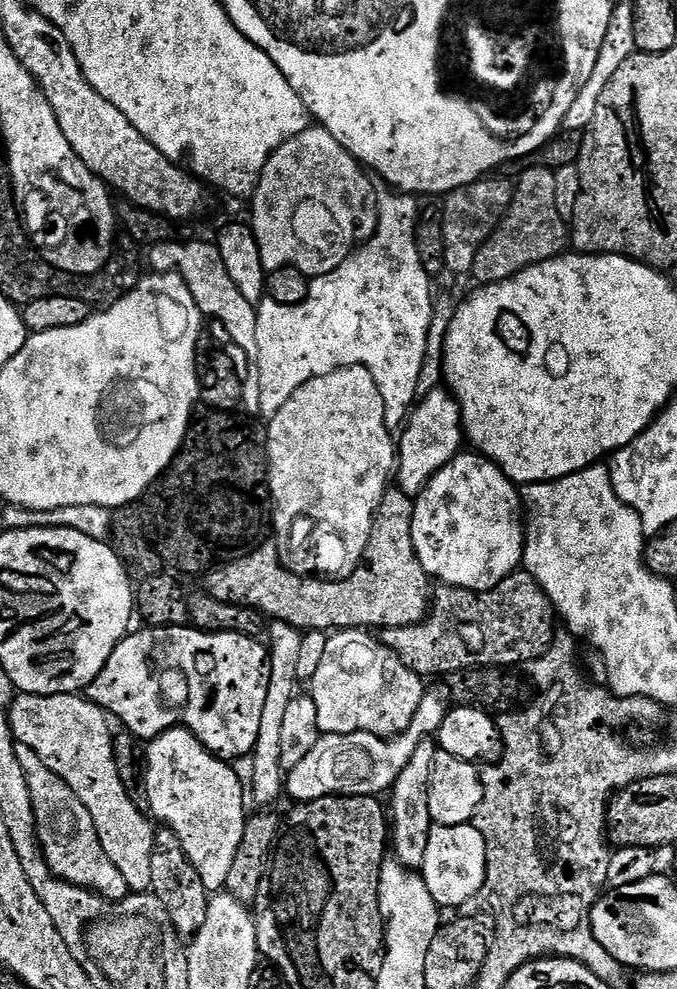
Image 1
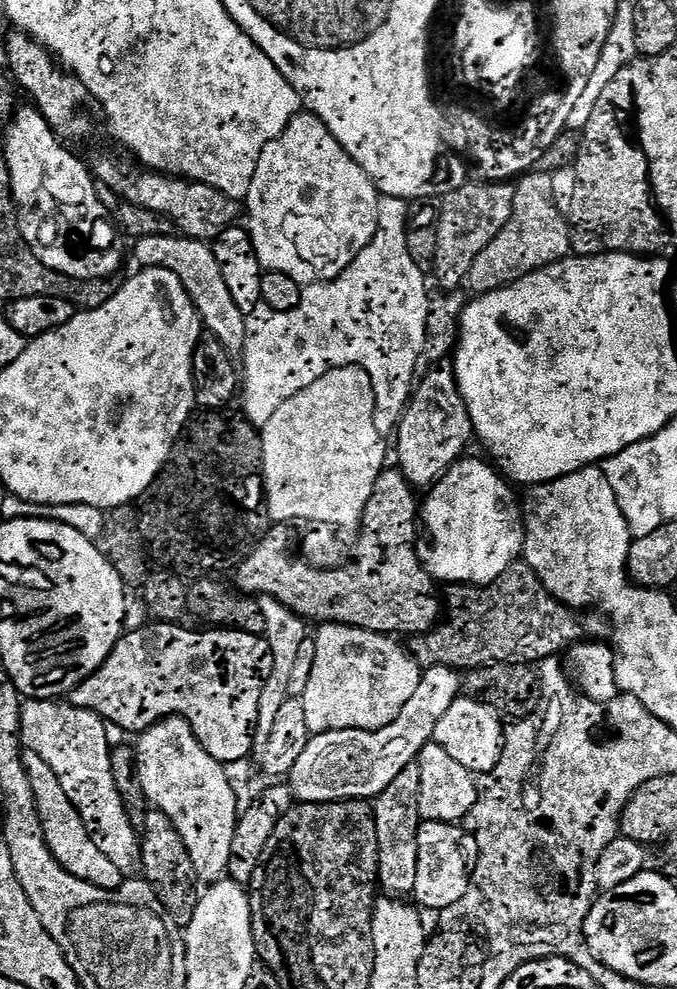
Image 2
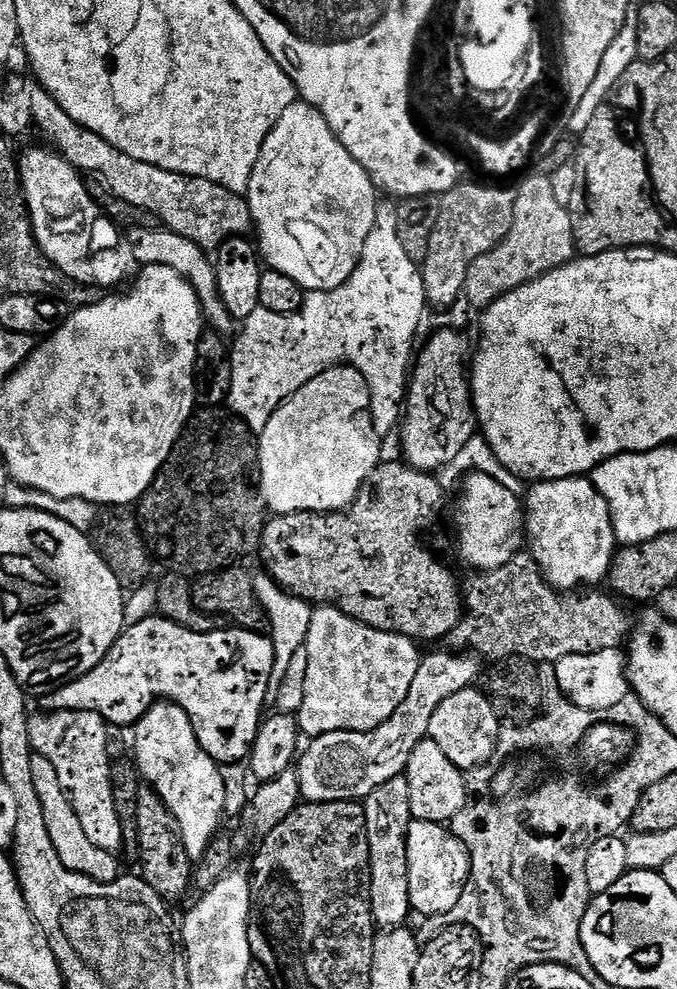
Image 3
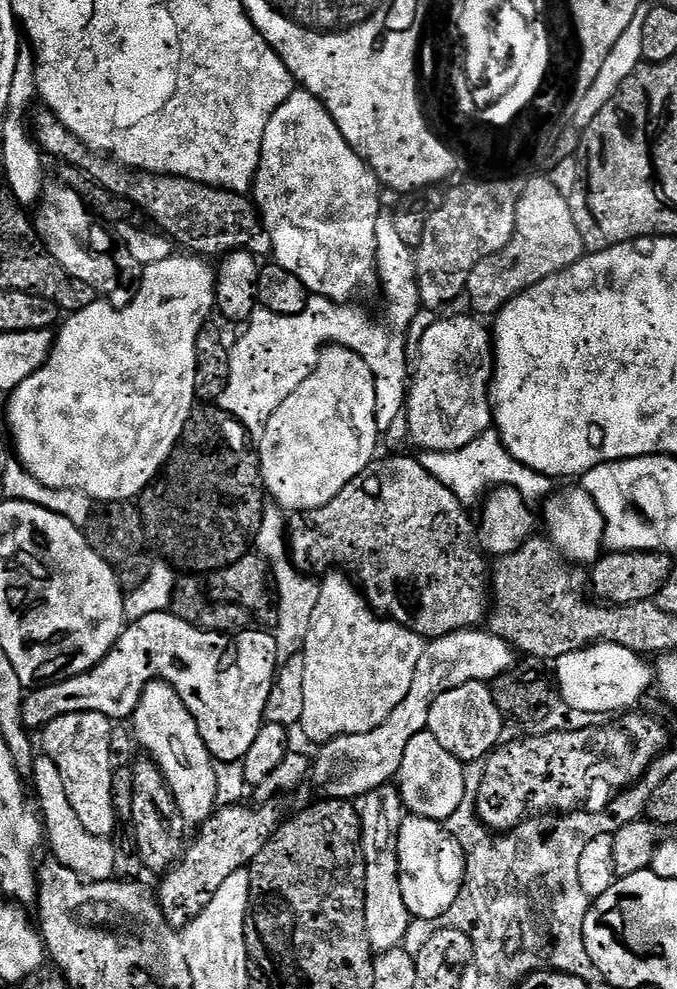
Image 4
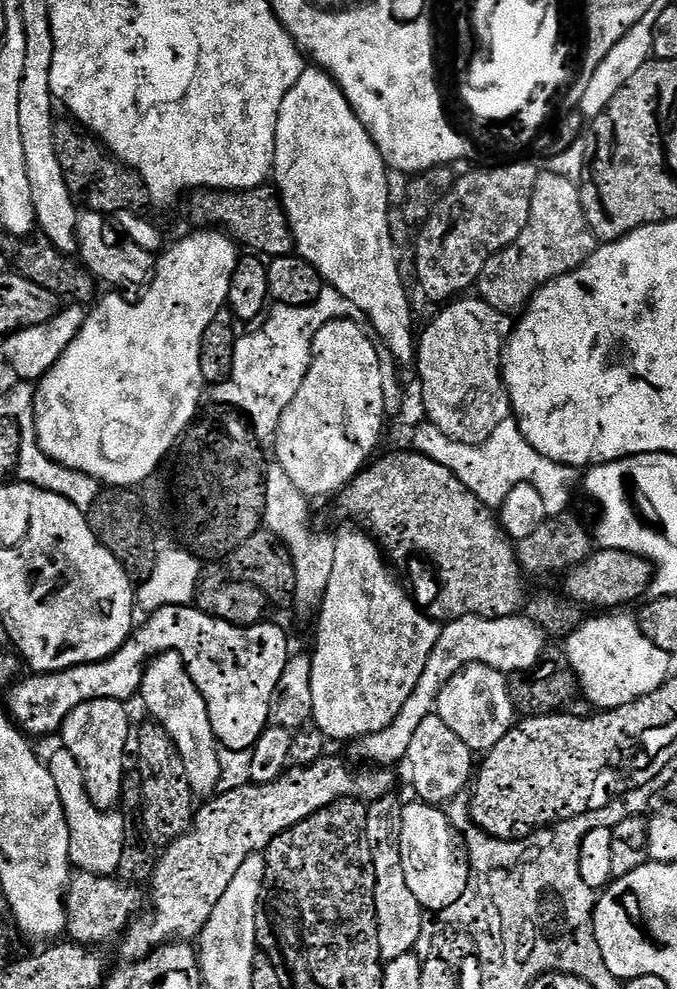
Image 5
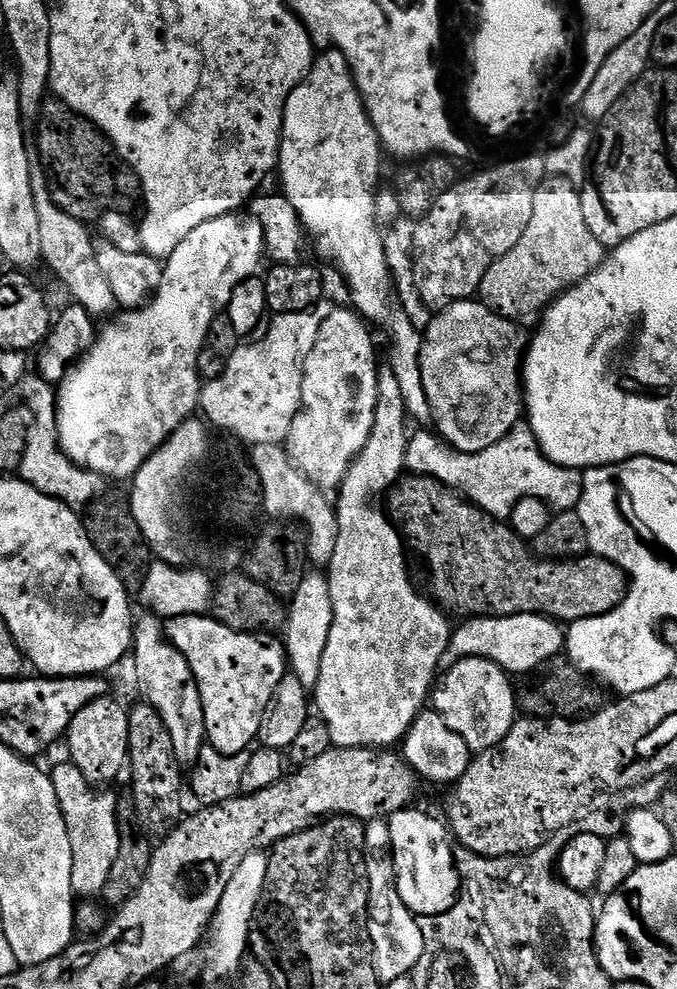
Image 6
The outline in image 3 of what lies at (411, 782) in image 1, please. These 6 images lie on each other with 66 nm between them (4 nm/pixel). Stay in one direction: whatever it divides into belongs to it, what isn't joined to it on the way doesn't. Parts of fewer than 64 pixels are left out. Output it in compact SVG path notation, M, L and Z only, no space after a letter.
M407 775L390 778L378 790L364 797L366 834L370 842L370 874L368 889L372 899L372 918L381 929L401 927L410 916L410 886L408 885L408 863L406 862L406 838L412 824L410 810L410 786Z

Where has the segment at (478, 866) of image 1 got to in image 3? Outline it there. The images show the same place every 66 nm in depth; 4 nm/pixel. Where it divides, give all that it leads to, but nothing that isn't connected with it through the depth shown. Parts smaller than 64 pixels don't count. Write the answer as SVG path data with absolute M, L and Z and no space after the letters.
M413 820L406 838L406 862L410 886L410 908L424 916L444 916L460 904L468 884L468 848L443 824Z

